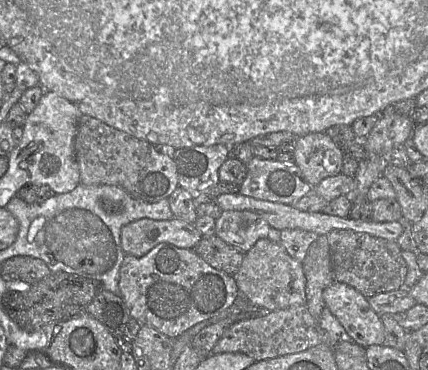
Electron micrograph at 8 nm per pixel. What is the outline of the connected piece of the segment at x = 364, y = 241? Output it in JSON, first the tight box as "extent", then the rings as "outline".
{"extent":[327,229,407,299],"outline":[[[335,229],[327,234],[334,279],[346,283],[367,299],[377,294],[404,287],[407,264],[397,241],[374,237],[367,233]]]}

